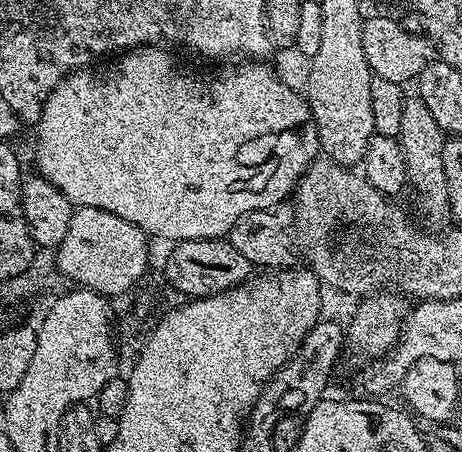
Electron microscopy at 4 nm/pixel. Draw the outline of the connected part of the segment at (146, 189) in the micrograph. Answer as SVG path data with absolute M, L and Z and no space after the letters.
M157 45L138 47L122 52L116 59L110 60L113 61L110 65L105 65L102 69L82 67L68 73L45 100L41 118L35 123L35 129L37 129L36 172L51 183L55 183L55 187L59 187L59 191L63 191L63 195L67 195L67 199L72 201L74 206L99 207L111 215L119 215L119 219L127 219L127 223L135 223L135 227L148 233L150 238L166 237L169 243L204 237L221 239L243 215L282 204L286 200L285 196L288 193L290 196L294 192L301 176L313 164L315 154L319 149L316 140L309 139L309 141L301 142L299 138L293 137L289 145L277 145L276 139L273 138L281 137L284 133L299 128L300 125L308 126L311 121L309 103L298 90L297 94L287 82L280 81L276 71L268 69L260 60L242 60L232 67L222 68L225 69L222 73L180 73L173 66L173 61L165 49L168 48Z

